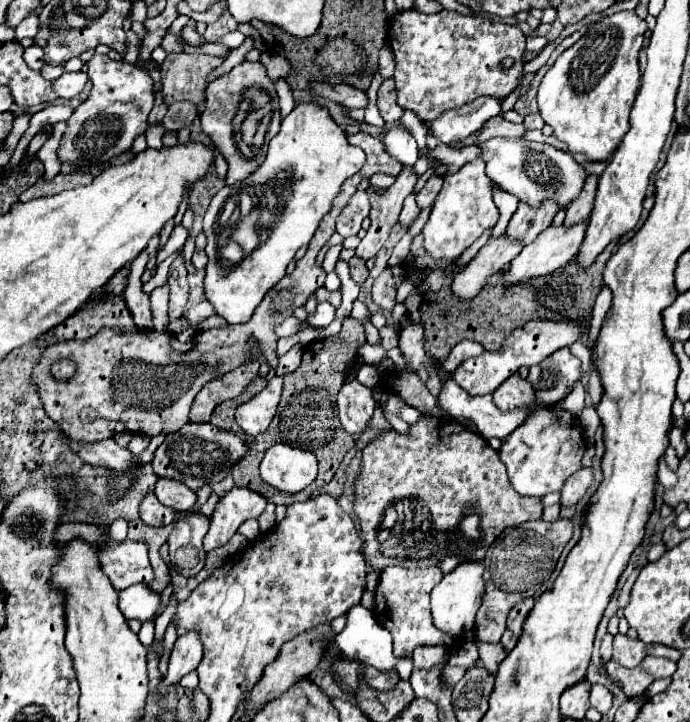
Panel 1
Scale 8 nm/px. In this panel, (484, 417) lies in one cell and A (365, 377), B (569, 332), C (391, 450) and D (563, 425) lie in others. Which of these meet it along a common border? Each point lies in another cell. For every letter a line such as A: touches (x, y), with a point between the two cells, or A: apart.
A: apart
B: touches (465, 389)
C: touches (482, 435)
D: touches (518, 425)

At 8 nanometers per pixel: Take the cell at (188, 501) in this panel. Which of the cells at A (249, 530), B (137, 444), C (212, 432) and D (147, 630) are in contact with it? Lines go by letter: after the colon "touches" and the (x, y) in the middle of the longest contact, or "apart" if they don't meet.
A: apart
B: apart
C: touches (178, 481)
D: apart

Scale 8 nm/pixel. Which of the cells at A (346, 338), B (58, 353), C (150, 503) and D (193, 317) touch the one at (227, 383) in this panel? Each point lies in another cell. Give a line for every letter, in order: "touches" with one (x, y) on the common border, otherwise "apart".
A: touches (233, 398)
B: touches (212, 380)
C: apart
D: apart

